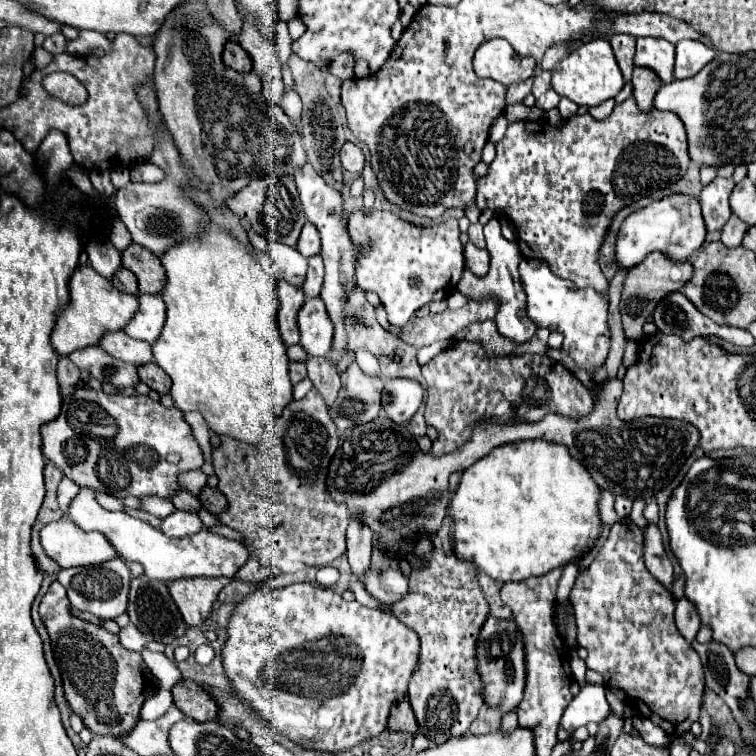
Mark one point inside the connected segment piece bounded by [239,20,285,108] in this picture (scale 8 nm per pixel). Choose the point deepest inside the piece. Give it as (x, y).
(265, 64)

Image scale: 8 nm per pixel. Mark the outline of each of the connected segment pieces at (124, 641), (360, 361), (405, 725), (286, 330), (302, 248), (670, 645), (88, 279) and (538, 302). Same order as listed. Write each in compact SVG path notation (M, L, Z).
M129 624L127 628L121 630L119 640L121 640L121 646L123 646L123 648L127 648L127 650L135 650L135 652L141 652L141 650L145 648L145 644L147 644L143 632L139 632L133 624Z
M357 351L355 353L355 358L357 364L362 368L362 370L366 374L370 376L377 376L380 374L379 363L374 355Z
M407 696L399 698L399 704L391 710L391 718L387 724L391 730L403 730L403 732L415 732L417 730L417 720L415 714L411 712L411 704Z
M275 276L277 282L277 290L279 290L279 328L281 328L281 336L285 346L293 346L299 342L299 326L297 326L297 312L303 306L303 290L295 288L293 284L287 284L285 280L279 280L279 276Z
M307 222L301 230L301 236L297 240L297 250L299 254L303 254L305 258L311 258L315 254L319 254L319 232L315 230L315 226L311 222Z
M631 520L613 524L603 548L571 590L579 614L577 644L587 650L587 668L599 672L607 688L625 692L627 702L651 718L669 736L683 736L699 720L703 666L675 626L673 596L643 564L643 530Z
M89 264L75 268L69 282L69 292L71 300L59 314L57 324L51 332L51 344L55 352L61 356L67 356L83 346L95 346L107 332L123 330L129 324L131 316L135 316L139 306L137 296L119 292L107 278L99 276Z
M521 260L519 264L519 274L521 274L521 282L523 288L527 292L527 314L529 318L537 324L537 326L545 326L551 332L561 332L564 336L563 349L569 354L581 368L585 368L589 374L593 374L595 368L599 368L609 352L611 346L611 334L609 334L609 326L607 326L607 308L609 308L609 298L593 288L577 288L575 284L571 284L569 280L557 278L549 268L547 262L529 262L529 260Z

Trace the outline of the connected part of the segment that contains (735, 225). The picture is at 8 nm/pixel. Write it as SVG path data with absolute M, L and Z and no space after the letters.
M735 214L729 218L729 222L723 226L723 232L721 232L721 240L725 246L729 248L735 248L741 244L743 236L747 232L747 224L743 224L743 220L739 220Z

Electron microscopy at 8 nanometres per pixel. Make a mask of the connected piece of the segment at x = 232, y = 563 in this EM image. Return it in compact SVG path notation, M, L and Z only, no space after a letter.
M81 490L71 502L69 518L83 530L103 532L117 548L119 556L127 562L141 562L145 574L155 580L179 580L179 578L235 578L237 570L245 564L245 546L237 540L219 536L207 528L187 538L169 538L151 524L127 516L125 512L109 512L99 506L91 490Z

